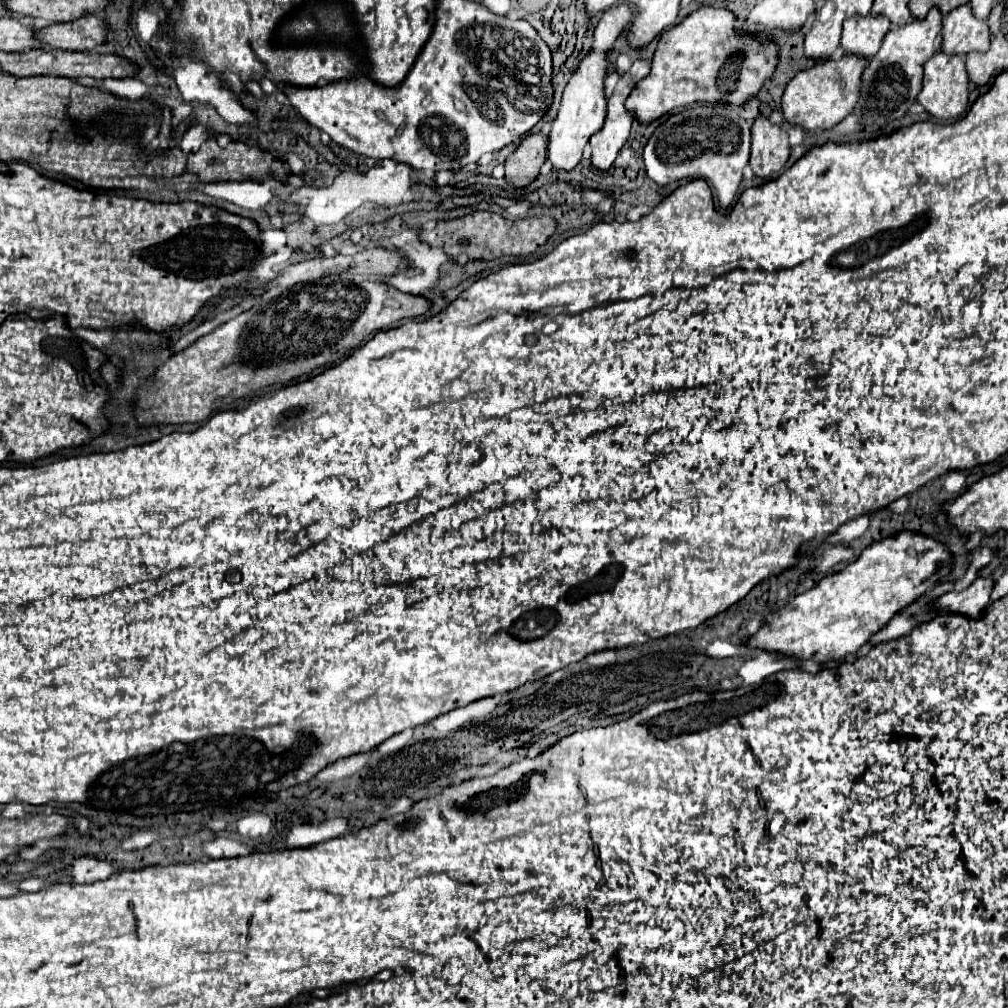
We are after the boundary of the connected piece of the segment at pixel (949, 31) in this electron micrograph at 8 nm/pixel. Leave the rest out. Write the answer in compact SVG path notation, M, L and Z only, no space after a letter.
M962 5L944 17L942 35L942 51L948 55L984 51L990 45L988 23L976 19L970 5Z

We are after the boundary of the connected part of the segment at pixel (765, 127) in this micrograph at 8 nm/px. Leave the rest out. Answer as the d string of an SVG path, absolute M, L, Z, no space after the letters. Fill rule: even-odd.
M758 115L752 125L750 167L758 177L774 177L782 171L790 157L788 135L780 125L774 125L766 115Z

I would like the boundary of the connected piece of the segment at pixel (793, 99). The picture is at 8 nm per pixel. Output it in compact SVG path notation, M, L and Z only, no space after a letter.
M844 55L840 61L828 59L816 63L810 69L802 69L794 75L794 79L786 85L782 95L782 111L788 123L798 123L806 131L814 129L830 129L840 123L858 103L862 89L862 73L868 67L868 59L856 55Z

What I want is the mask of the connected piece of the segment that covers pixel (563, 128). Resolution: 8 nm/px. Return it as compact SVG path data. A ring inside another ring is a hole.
M616 5L616 7L610 7L608 11L604 11L602 19L598 21L598 25L594 29L592 49L578 63L578 69L570 77L570 81L568 81L568 85L564 89L564 95L562 95L560 111L558 111L556 119L554 119L552 131L550 131L548 159L552 161L554 169L572 169L572 167L576 167L580 163L580 159L582 159L584 145L588 143L592 133L602 127L602 121L606 117L604 79L606 79L606 73L608 73L610 51L614 49L614 43L622 35L622 31L632 25L632 19L634 19L634 13L628 9L628 5Z

